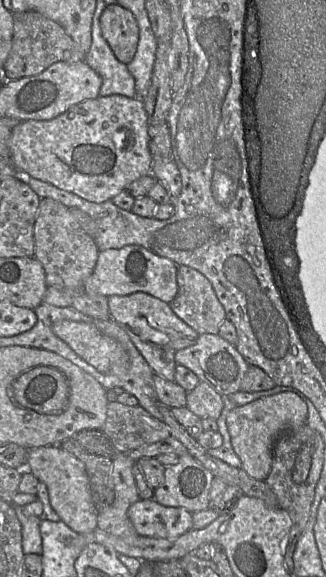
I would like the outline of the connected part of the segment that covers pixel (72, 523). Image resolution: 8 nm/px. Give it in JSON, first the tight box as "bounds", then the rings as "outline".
{"bounds":[27,445,97,534],"outline":[[[59,445],[42,446],[28,450],[27,466],[48,489],[50,505],[70,529],[85,534],[97,528],[97,509],[93,502],[90,480],[85,465]]]}

